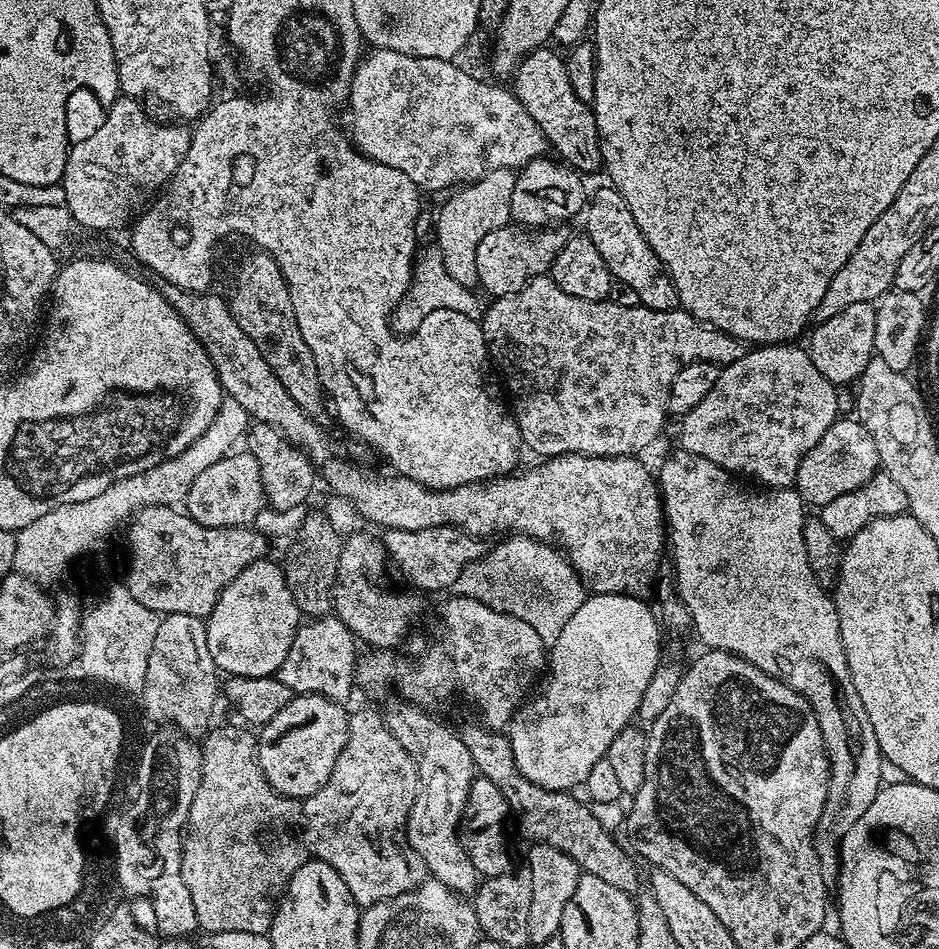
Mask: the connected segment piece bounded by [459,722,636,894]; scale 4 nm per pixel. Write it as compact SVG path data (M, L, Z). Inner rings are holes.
M477 722L461 727L459 734L462 742L466 742L466 750L470 750L470 758L474 758L477 773L490 778L490 782L502 790L509 813L514 820L516 816L521 830L529 836L529 841L554 846L562 850L562 854L570 854L570 858L578 862L581 873L602 878L602 882L610 882L610 886L618 886L618 890L623 892L635 893L636 868L628 857L629 849L624 849L608 833L611 831L605 824L594 818L591 807L585 801L572 795L571 791L550 790L527 780L512 761L512 747L503 731L493 730Z

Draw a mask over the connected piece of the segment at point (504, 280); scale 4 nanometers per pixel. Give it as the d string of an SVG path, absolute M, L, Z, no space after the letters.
M509 226L490 230L482 242L478 242L478 284L489 292L489 297L499 298L514 294L535 276L545 275L552 260L562 250L570 232L564 226L549 226L529 230L523 226Z

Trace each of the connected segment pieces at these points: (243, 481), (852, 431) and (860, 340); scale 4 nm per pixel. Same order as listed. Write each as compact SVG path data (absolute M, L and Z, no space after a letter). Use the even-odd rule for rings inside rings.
M236 450L222 457L218 462L214 462L214 466L202 470L202 474L198 474L198 478L194 478L190 490L184 495L182 504L188 516L194 518L194 522L198 522L202 526L242 528L251 525L255 516L266 507L262 474L258 470L258 462L247 450Z
M838 418L832 423L830 430L822 434L818 446L814 446L814 450L810 450L806 458L802 458L794 487L805 505L823 506L870 482L870 478L876 475L879 468L878 446L874 446L874 438L870 438L859 420Z
M854 302L854 306L846 306L842 314L834 314L826 322L816 324L811 329L812 341L806 344L809 358L818 366L818 374L826 378L830 383L843 386L843 384L855 385L860 375L866 370L876 351L874 346L874 318L876 310L872 304L866 302Z

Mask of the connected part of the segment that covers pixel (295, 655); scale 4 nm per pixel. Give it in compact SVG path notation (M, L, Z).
M335 614L305 619L296 629L294 638L290 642L290 650L286 650L286 658L274 675L283 685L288 686L293 694L325 696L327 700L348 702L352 696L352 688L354 689L356 684L356 661L358 659L356 647L358 647L356 637Z

